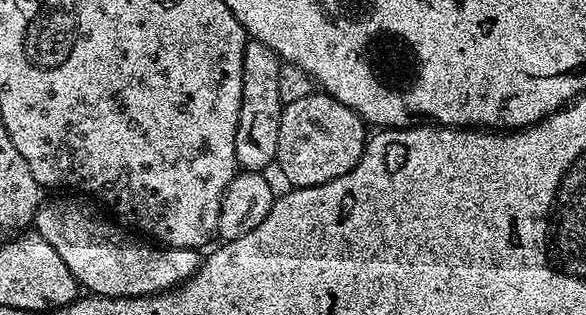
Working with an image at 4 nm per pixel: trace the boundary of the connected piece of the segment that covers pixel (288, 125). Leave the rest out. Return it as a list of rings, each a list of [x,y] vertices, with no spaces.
[[[313,92],[294,104],[284,104],[282,124],[278,124],[278,152],[275,162],[282,168],[282,172],[286,172],[294,188],[326,184],[330,180],[338,180],[338,176],[346,176],[346,172],[350,172],[350,168],[358,164],[358,160],[364,155],[364,146],[369,137],[364,119],[358,117],[350,108],[346,108],[346,104],[323,92]]]

